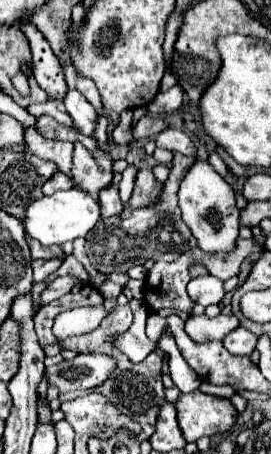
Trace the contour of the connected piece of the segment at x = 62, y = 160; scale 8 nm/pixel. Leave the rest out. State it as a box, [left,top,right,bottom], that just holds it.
[25,127,73,179]

